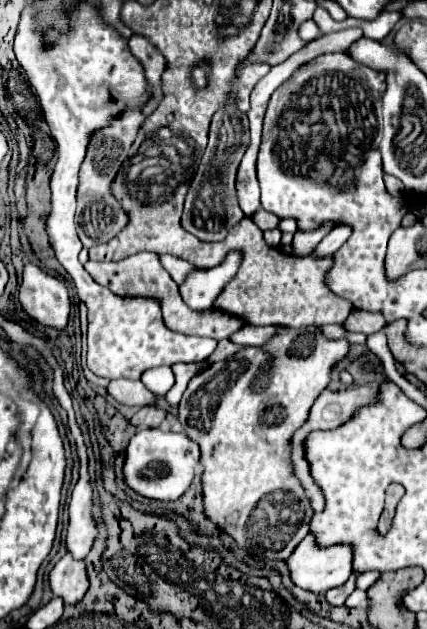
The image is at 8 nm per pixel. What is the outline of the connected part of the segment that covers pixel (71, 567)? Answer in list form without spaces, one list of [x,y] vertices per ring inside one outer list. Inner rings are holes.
[[[67,553],[53,567],[49,581],[51,581],[53,595],[63,597],[65,605],[75,605],[83,599],[83,595],[89,589],[87,565],[83,559],[73,559],[71,553]]]

